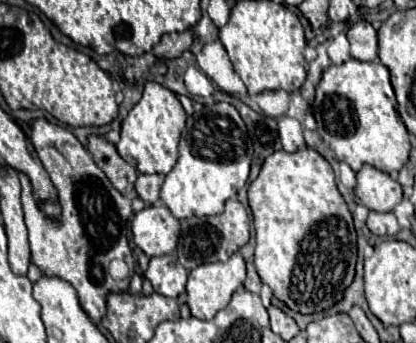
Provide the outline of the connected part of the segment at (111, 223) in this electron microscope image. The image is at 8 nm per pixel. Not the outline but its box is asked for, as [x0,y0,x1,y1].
[17,119,135,323]

